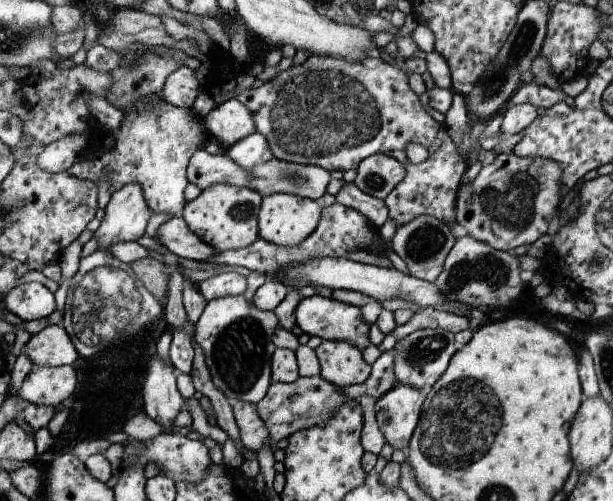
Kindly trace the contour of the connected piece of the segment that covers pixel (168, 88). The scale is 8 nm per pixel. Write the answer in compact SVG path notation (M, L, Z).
M184 66L166 78L161 94L162 98L172 106L191 108L198 96L198 88L200 88L200 82L196 72Z

